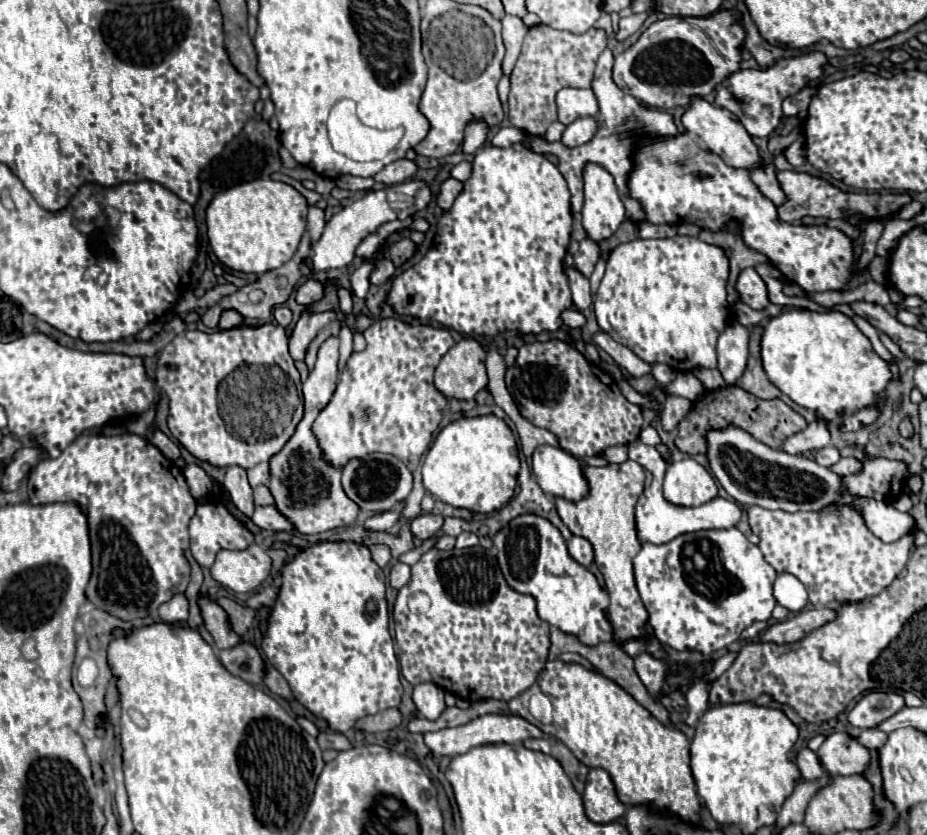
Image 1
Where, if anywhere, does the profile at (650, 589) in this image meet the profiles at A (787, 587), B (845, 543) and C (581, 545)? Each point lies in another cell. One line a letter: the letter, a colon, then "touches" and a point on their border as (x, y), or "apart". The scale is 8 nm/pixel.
A: touches (772, 591)
B: touches (766, 560)
C: apart

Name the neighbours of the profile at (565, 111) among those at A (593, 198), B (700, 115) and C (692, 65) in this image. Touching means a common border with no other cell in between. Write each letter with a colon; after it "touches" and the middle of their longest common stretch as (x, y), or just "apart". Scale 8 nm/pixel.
A: apart
B: apart
C: apart

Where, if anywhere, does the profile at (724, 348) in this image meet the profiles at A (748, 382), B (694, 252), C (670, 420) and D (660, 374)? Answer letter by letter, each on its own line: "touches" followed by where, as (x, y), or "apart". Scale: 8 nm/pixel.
A: touches (747, 356)
B: touches (716, 342)
C: apart
D: apart

